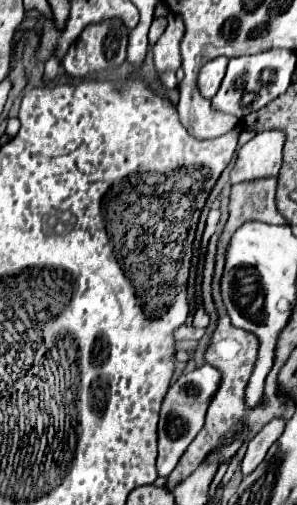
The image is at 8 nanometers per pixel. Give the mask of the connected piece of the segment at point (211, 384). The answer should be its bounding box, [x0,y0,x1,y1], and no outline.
[157,365,221,477]

